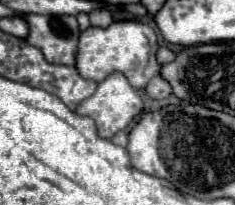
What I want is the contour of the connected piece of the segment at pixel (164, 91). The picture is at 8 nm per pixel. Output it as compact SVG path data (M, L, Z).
M161 75L153 77L153 79L149 81L149 87L145 87L145 91L147 91L147 95L153 97L153 99L167 99L167 97L173 95L173 89L171 89L169 81L165 81Z

